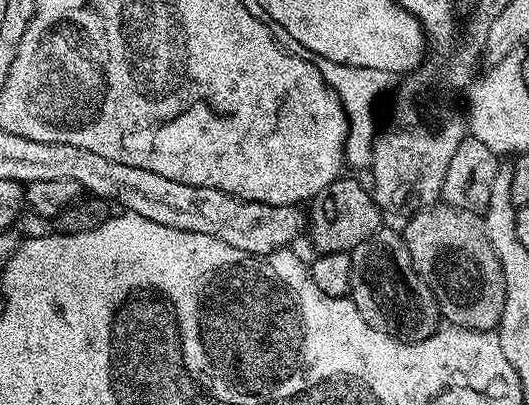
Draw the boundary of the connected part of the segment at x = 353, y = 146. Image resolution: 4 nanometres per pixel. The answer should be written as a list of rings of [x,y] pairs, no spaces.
[[[319,55],[313,56],[312,61],[324,77],[324,81],[338,96],[342,103],[342,108],[346,110],[346,119],[350,123],[350,135],[346,138],[346,158],[345,166],[369,168],[374,152],[374,137],[378,134],[379,124],[374,124],[374,106],[378,103],[378,98],[389,92],[395,86],[395,76],[384,69],[364,69],[356,65],[340,65],[336,61],[328,61]]]

